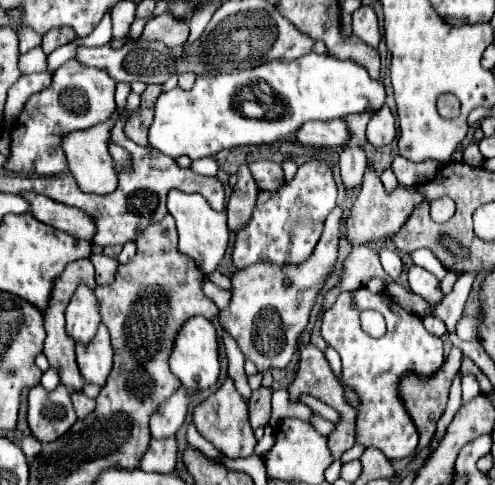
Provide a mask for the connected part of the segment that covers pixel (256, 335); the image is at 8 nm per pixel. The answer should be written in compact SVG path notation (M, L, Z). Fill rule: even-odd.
M334 208L326 218L324 232L312 256L304 264L288 268L276 268L274 264L254 264L238 270L232 276L232 300L230 306L218 314L218 322L236 340L246 360L252 360L256 364L258 372L270 368L286 368L298 350L300 336L314 306L314 298L334 268L340 226L342 210ZM284 278L290 280L290 286L284 286Z

